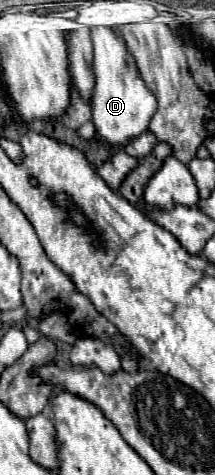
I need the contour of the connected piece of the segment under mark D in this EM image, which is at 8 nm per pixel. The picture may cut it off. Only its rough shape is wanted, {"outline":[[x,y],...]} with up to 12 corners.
{"outline":[[94,27],[94,127],[110,145],[158,107],[114,29]]}

